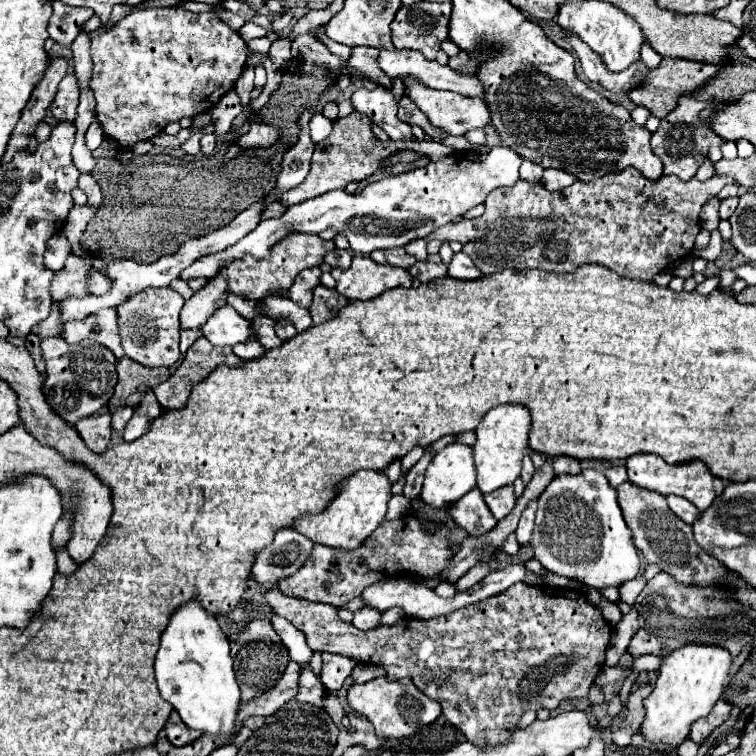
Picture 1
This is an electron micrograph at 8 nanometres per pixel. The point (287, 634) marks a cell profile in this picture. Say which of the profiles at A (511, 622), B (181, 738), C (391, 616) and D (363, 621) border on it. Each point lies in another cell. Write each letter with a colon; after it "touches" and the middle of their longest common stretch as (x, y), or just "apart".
A: touches (297, 629)
B: apart
C: apart
D: apart

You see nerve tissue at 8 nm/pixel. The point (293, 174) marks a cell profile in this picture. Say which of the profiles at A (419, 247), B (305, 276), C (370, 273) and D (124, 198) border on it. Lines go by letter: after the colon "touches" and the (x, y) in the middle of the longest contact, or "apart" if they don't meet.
A: apart
B: apart
C: apart
D: touches (289, 148)

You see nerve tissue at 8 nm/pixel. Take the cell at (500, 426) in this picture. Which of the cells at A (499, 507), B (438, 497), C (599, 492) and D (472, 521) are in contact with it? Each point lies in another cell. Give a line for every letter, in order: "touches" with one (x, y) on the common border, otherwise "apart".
A: touches (497, 489)
B: touches (474, 465)
C: apart
D: touches (478, 490)

